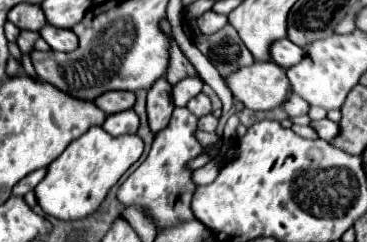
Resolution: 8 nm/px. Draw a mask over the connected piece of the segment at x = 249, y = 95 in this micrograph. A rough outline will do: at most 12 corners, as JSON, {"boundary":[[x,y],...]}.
{"boundary":[[255,62],[225,80],[251,110],[287,102],[293,86],[275,62]]}

